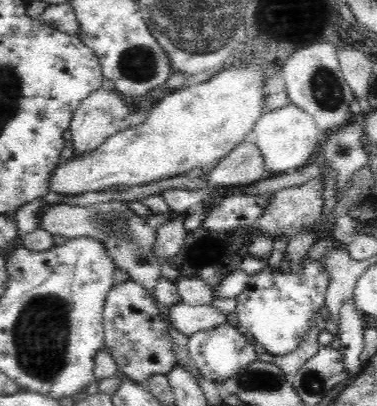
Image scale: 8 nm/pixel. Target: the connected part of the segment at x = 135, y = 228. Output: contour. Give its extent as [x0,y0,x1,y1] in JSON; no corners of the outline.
[38,200,162,295]

